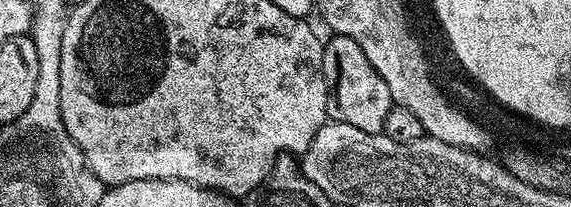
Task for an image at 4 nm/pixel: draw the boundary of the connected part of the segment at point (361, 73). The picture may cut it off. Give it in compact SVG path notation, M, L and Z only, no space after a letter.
M333 35L330 38L330 41L324 42L325 71L335 98L336 120L351 123L351 127L359 127L359 131L382 132L388 112L394 105L387 83L383 83L379 71L371 67L367 55L363 55L363 47L359 47L355 39L347 39L347 35Z

